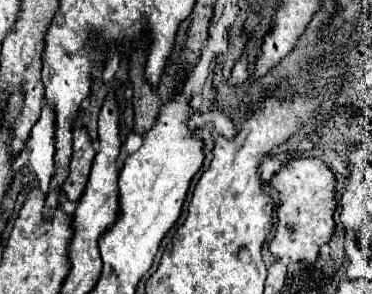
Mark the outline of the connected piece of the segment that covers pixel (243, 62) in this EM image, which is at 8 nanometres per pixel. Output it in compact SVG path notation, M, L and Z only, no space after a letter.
M246 55L236 63L236 67L232 71L232 77L230 77L232 85L240 85L244 81L248 81L248 59L246 59Z

